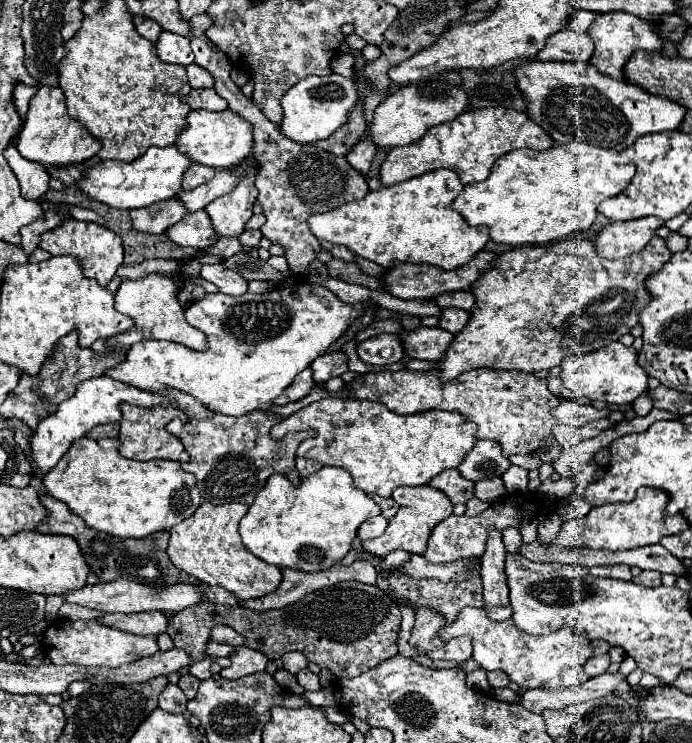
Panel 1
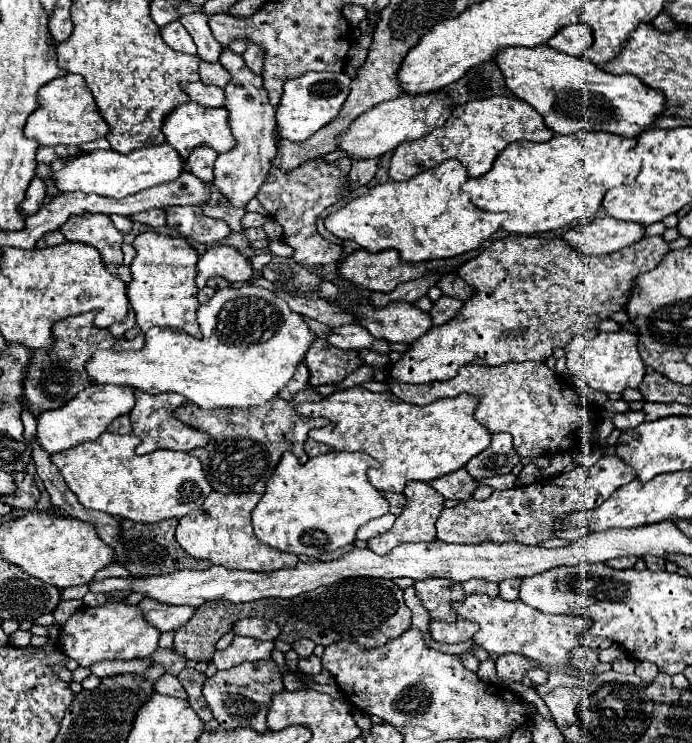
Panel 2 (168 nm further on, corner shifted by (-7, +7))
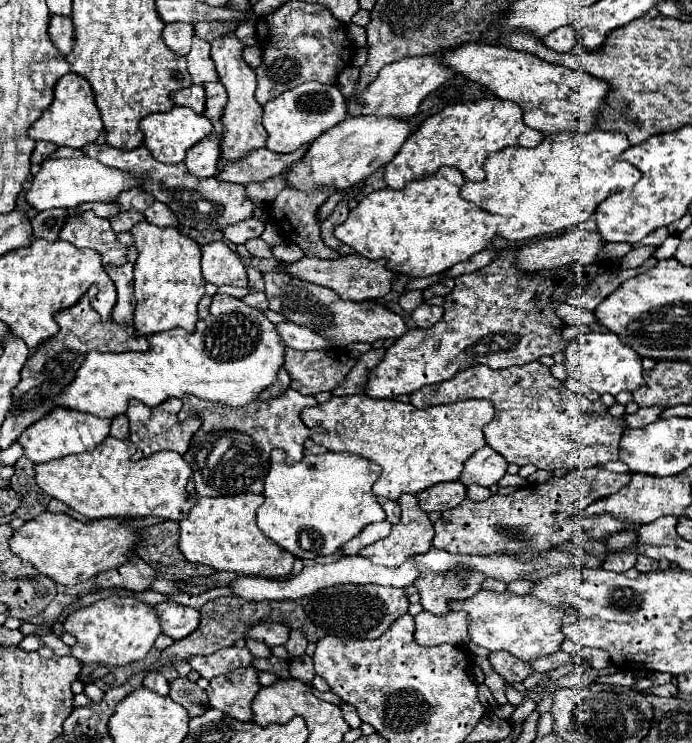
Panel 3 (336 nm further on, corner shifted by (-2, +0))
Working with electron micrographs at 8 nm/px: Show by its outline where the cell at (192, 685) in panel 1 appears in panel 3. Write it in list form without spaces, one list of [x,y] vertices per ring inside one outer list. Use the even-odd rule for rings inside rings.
[[[177,677],[177,679],[171,681],[169,685],[171,685],[169,697],[171,697],[175,703],[183,705],[183,707],[189,711],[191,717],[203,715],[203,713],[209,709],[207,695],[205,695],[205,691],[203,691],[197,683],[189,681],[187,677]]]

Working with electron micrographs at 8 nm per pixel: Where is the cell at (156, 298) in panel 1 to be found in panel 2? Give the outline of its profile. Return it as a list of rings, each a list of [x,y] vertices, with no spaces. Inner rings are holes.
[[[142,232],[134,238],[132,246],[136,248],[136,256],[130,264],[132,270],[132,282],[128,284],[128,300],[130,306],[136,310],[136,326],[140,332],[146,332],[152,326],[162,326],[162,328],[172,328],[172,330],[184,330],[190,336],[200,338],[200,328],[196,322],[196,262],[198,262],[198,252],[188,244],[186,238],[172,238],[166,234],[156,234],[156,232]]]

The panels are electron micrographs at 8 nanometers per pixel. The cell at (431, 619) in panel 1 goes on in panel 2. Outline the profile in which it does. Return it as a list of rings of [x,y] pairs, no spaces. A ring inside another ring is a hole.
[[[428,578],[424,582],[416,582],[414,590],[428,608],[430,618],[444,622],[452,622],[456,618],[456,612],[452,610],[452,600],[466,598],[460,582],[444,578]]]

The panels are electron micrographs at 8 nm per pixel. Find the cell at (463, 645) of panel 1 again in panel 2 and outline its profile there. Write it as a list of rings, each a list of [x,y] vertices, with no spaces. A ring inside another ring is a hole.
[[[458,618],[454,624],[446,624],[442,620],[432,620],[428,630],[434,642],[444,642],[444,644],[456,644],[470,640],[476,634],[476,624],[472,620]]]

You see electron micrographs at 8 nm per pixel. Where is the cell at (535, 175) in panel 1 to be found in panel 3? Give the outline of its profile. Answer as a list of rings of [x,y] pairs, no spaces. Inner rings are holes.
[[[609,131],[553,133],[533,149],[521,145],[505,147],[487,159],[485,181],[465,181],[461,197],[505,219],[497,227],[495,236],[499,231],[505,239],[523,241],[565,231],[589,219],[603,199],[639,181],[637,167],[619,161],[619,155],[627,147],[631,147],[631,143],[623,133]]]

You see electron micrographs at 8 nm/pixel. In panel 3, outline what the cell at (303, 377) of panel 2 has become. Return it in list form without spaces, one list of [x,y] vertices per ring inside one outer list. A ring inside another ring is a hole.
[[[281,369],[281,371],[279,371],[277,381],[275,381],[267,391],[265,391],[265,397],[267,397],[267,399],[271,399],[271,397],[279,397],[279,395],[283,395],[283,393],[289,389],[289,383],[291,383],[289,373],[287,373],[285,369]]]

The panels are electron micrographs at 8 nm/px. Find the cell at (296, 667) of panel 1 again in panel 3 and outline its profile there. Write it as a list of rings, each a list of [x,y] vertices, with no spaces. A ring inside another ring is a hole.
[[[291,631],[289,641],[285,643],[285,647],[287,647],[287,651],[289,651],[291,659],[297,659],[297,657],[305,655],[305,649],[307,649],[307,639],[305,639],[305,635],[303,635],[301,631]]]

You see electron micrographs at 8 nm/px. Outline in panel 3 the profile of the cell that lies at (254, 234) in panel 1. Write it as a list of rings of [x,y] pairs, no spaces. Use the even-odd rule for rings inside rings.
[[[251,239],[245,243],[247,251],[253,255],[253,257],[271,257],[271,247],[263,241],[263,239]]]

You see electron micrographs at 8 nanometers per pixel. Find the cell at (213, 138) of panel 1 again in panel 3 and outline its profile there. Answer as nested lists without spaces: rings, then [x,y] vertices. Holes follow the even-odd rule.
[[[173,107],[169,113],[153,113],[141,121],[141,131],[145,133],[145,147],[161,163],[181,163],[191,145],[199,143],[203,137],[211,135],[213,123],[205,115],[197,115],[189,107]]]

